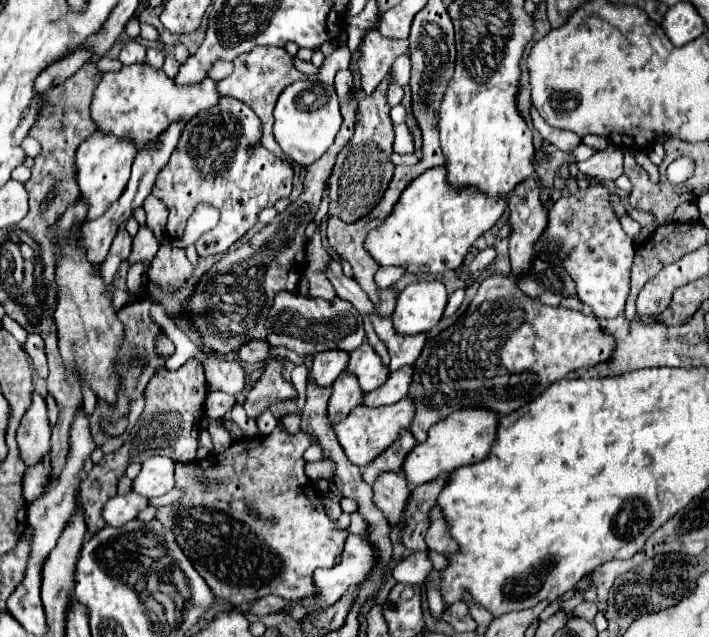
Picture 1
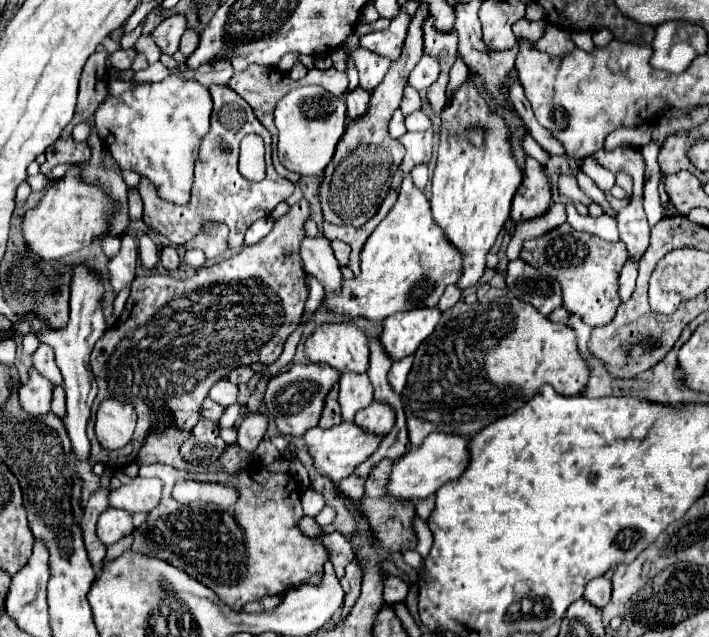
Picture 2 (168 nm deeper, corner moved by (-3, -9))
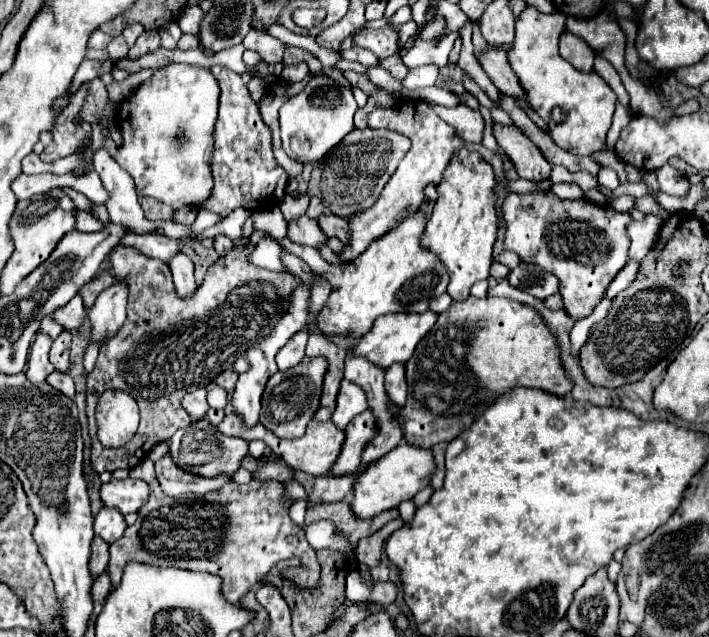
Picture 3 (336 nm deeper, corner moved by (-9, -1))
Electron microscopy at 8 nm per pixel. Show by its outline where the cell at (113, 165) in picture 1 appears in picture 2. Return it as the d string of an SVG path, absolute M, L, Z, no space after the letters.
M70 168L68 174L54 184L54 194L50 194L48 186L40 202L32 210L26 210L22 218L24 246L32 250L42 262L60 260L76 250L90 246L94 238L106 232L106 218L110 208L112 206L104 190L84 184L80 178L80 168Z

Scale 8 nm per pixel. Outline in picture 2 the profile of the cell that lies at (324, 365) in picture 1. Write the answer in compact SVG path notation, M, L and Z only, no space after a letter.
M294 364L292 368L274 376L264 394L264 404L268 416L274 420L280 434L302 436L306 430L314 428L320 420L326 392L338 382L338 372L328 364Z

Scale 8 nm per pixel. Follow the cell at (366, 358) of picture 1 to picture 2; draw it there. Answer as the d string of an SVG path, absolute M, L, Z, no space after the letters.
M348 372L340 378L340 414L344 422L350 422L354 414L372 404L374 390L370 388L370 380L366 374Z

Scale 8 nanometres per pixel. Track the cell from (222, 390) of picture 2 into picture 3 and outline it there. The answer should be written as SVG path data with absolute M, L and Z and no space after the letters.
M218 384L208 386L208 404L212 408L226 408L228 402L228 392L224 388L220 388Z

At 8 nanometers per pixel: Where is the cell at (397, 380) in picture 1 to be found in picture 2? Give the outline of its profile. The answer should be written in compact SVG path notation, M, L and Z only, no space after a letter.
M372 402L370 408L364 408L356 416L356 426L364 428L374 436L386 436L394 426L394 410L388 404Z

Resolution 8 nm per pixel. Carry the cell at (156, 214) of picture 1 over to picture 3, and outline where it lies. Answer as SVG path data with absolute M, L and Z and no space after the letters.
M178 252L170 262L168 262L172 276L174 276L174 286L178 296L190 296L196 290L196 280L194 280L194 264L192 260L184 254Z

